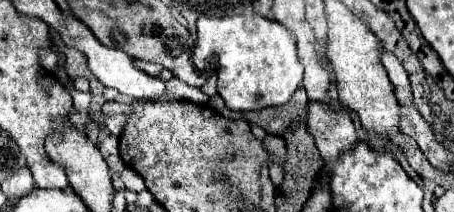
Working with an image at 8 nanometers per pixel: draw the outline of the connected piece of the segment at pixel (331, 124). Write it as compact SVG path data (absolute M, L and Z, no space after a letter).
M310 102L308 104L308 130L314 136L314 142L324 158L326 168L322 172L322 178L326 180L338 156L354 146L356 142L354 124L346 110L336 112L318 102Z

